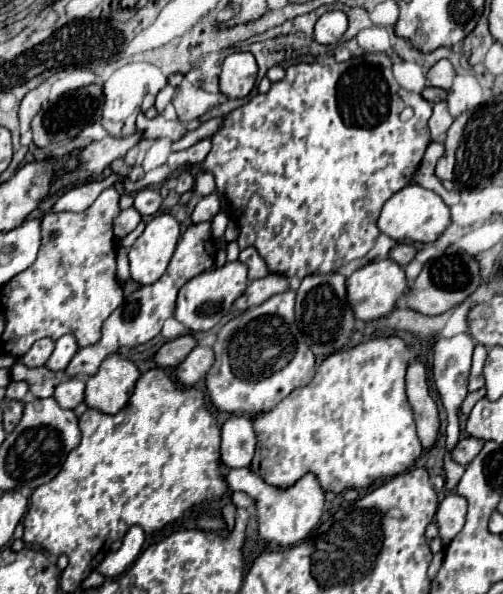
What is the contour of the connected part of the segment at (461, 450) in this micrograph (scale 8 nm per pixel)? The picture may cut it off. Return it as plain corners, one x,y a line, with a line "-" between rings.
463,438
463,440
459,440
459,444
455,446
455,450
453,450
453,460
457,462
457,464
463,464
463,466
467,466
479,452
481,452
481,448
483,448
483,444
485,444
485,440
477,440
477,438

